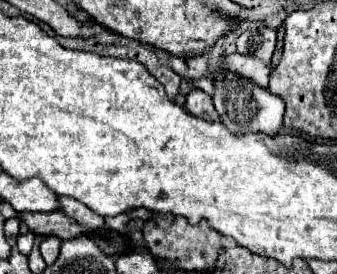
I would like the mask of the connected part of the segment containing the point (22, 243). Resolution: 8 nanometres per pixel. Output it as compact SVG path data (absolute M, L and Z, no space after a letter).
M31 231L25 233L25 235L19 235L19 239L17 239L17 249L19 249L23 255L29 255L33 247L34 239L35 234Z

